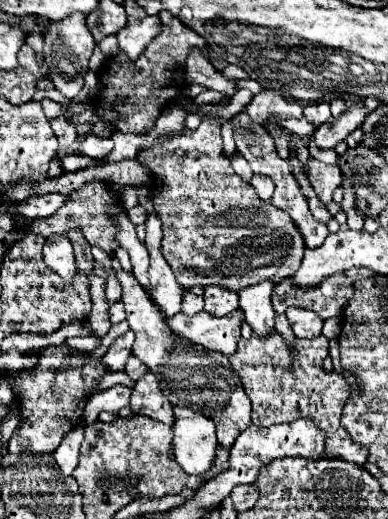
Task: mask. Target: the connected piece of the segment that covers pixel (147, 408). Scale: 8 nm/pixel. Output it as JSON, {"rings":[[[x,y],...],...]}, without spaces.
{"rings":[[[147,372],[143,378],[137,380],[137,384],[133,388],[133,396],[131,396],[131,410],[135,414],[155,418],[167,426],[173,426],[173,422],[175,422],[173,404],[163,394],[157,378],[151,372]]]}

